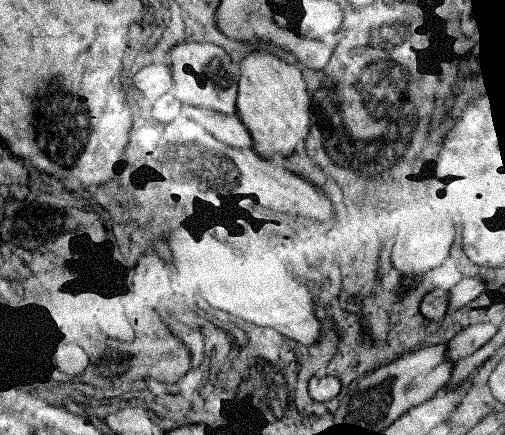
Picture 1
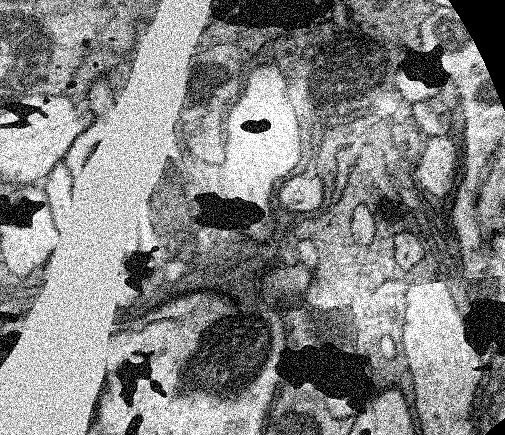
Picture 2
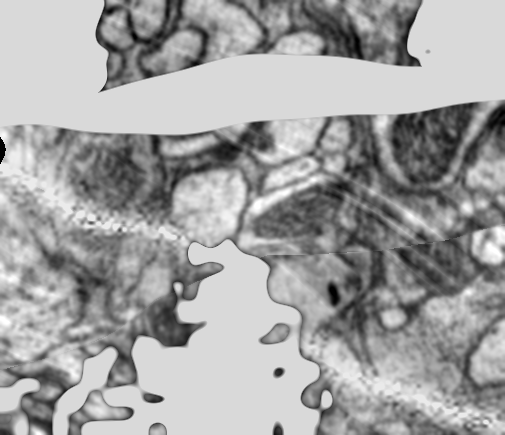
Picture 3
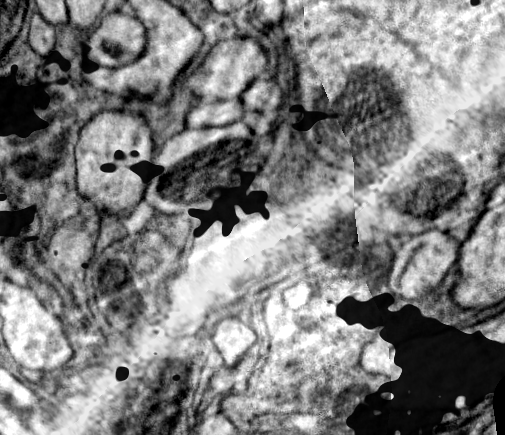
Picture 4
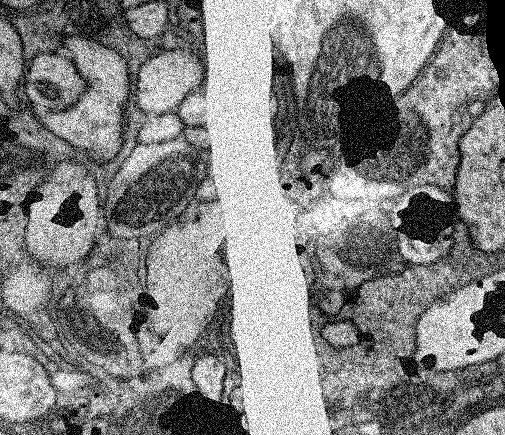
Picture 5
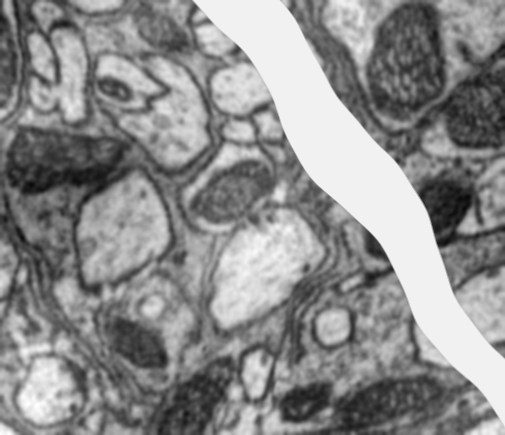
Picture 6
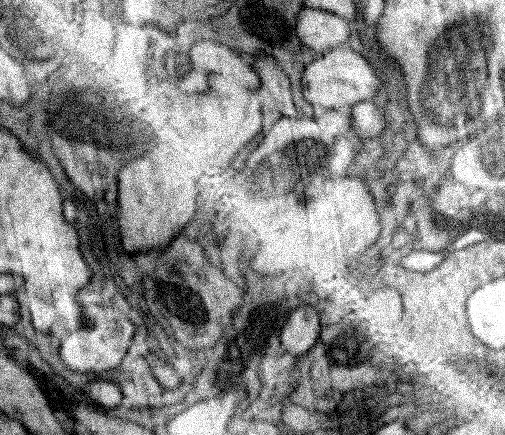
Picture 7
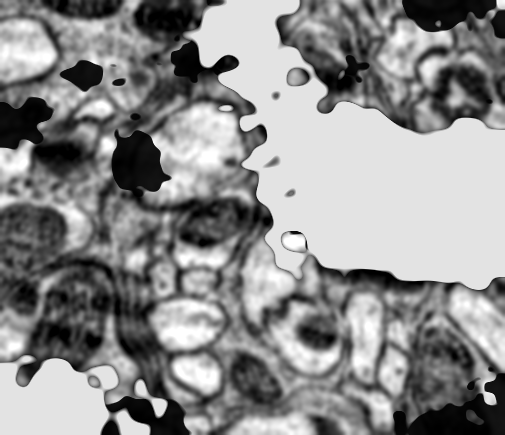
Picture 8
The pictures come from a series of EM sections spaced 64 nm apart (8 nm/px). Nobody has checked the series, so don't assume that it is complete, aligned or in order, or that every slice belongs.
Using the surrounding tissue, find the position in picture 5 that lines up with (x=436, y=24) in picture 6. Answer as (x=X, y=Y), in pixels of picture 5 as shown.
(x=375, y=22)

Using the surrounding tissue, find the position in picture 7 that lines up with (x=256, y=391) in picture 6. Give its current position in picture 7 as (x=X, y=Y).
(x=302, y=339)

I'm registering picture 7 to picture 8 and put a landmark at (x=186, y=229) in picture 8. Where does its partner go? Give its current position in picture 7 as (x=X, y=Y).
(x=324, y=152)

